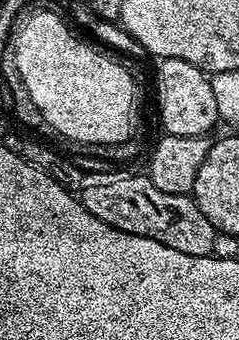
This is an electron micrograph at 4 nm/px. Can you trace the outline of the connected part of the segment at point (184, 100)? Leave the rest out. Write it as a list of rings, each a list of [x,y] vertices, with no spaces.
[[[163,58],[159,61],[160,64],[156,68],[156,78],[154,74],[154,84],[156,80],[156,104],[160,107],[160,124],[164,127],[163,131],[169,136],[208,136],[211,133],[211,128],[218,124],[220,115],[218,114],[218,101],[214,99],[214,90],[212,89],[212,81],[209,73],[205,72],[203,67],[190,62],[182,62],[182,58]]]

